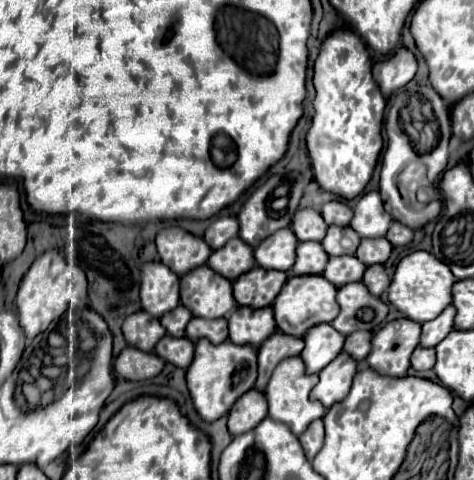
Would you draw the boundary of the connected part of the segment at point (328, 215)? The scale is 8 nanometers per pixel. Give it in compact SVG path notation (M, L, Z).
M326 203L322 207L322 217L324 217L326 225L346 227L346 225L350 225L352 209L348 205L344 205L344 203Z

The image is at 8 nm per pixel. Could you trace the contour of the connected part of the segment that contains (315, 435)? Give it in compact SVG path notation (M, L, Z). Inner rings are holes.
M316 419L314 423L310 423L310 427L300 435L300 443L308 461L312 461L320 451L320 447L324 445L324 437L326 437L326 431L324 431L322 419Z

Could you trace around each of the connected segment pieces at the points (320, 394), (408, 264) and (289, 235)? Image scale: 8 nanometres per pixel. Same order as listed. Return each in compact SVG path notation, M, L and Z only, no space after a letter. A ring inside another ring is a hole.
M340 353L320 373L320 381L314 387L314 395L326 407L326 411L332 405L336 405L336 403L346 399L354 375L356 375L356 361L348 353Z
M414 251L396 267L394 279L388 289L388 299L404 317L416 323L426 323L428 319L440 315L440 311L444 311L452 303L452 283L456 283L456 279L446 263L438 261L426 251Z
M288 227L272 233L268 239L264 239L264 243L260 243L260 247L254 249L258 267L278 269L288 273L296 257L296 245L298 241Z

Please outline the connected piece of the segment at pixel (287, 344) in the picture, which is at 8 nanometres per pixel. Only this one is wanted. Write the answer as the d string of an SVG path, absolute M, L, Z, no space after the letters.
M276 331L272 337L268 337L262 347L258 349L258 381L256 389L260 393L266 391L268 379L272 377L272 371L278 367L280 361L288 357L300 355L304 349L304 339L300 337L290 337L280 331Z

